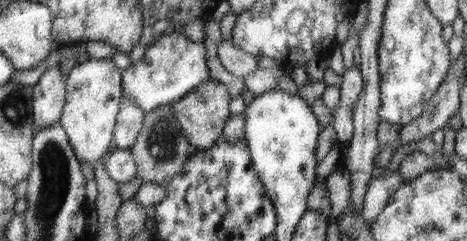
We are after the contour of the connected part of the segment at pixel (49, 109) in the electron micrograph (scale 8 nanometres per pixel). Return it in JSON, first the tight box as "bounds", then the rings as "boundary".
{"bounds":[34,67,66,127],"boundary":[[[48,67],[34,85],[34,127],[52,127],[59,123],[65,105],[66,67]]]}

